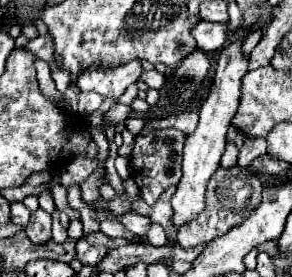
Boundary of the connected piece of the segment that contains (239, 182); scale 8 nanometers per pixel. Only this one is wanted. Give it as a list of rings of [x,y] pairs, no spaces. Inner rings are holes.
[[[239,166],[219,168],[213,174],[213,178],[209,178],[205,192],[205,210],[193,222],[185,222],[179,228],[179,244],[183,248],[189,248],[197,244],[207,244],[213,238],[223,236],[227,230],[241,224],[253,212],[253,206],[257,206],[257,202],[261,200],[261,190],[263,190],[261,180],[255,174],[251,174],[247,168],[239,168]]]

